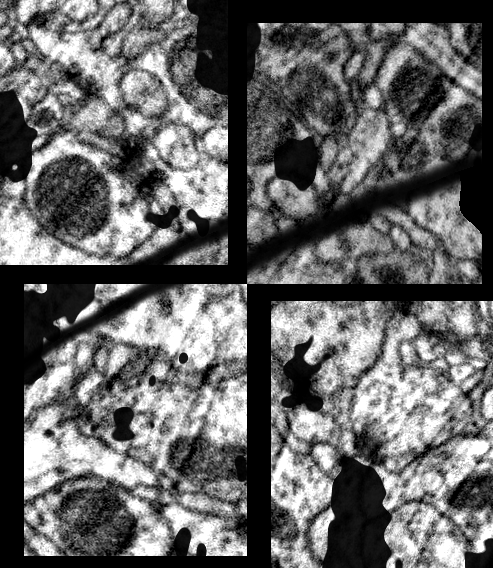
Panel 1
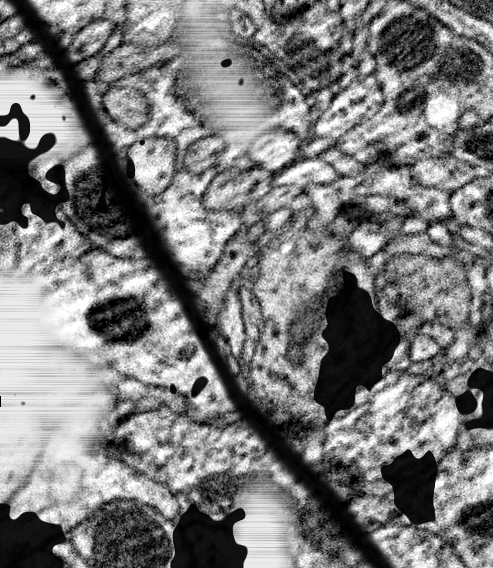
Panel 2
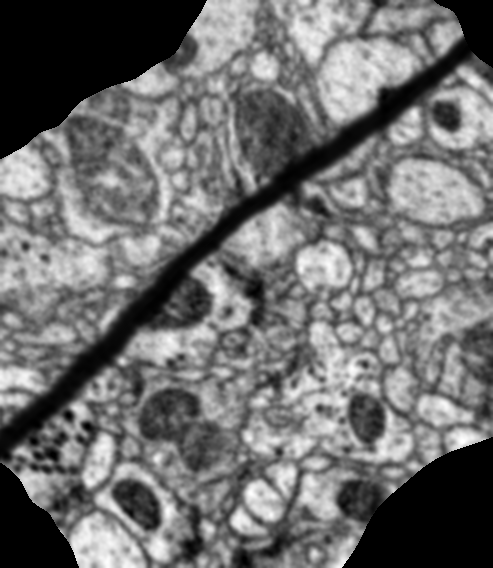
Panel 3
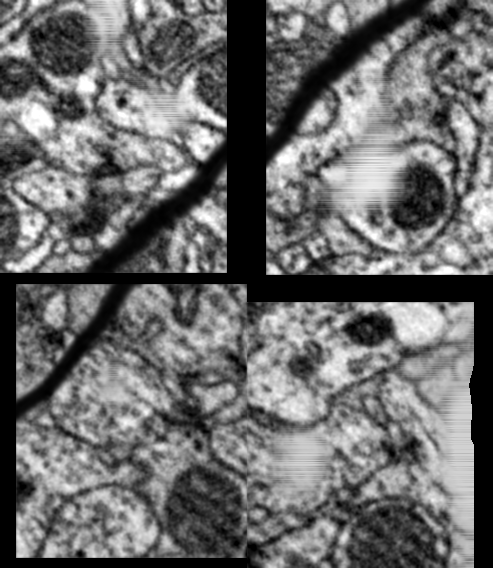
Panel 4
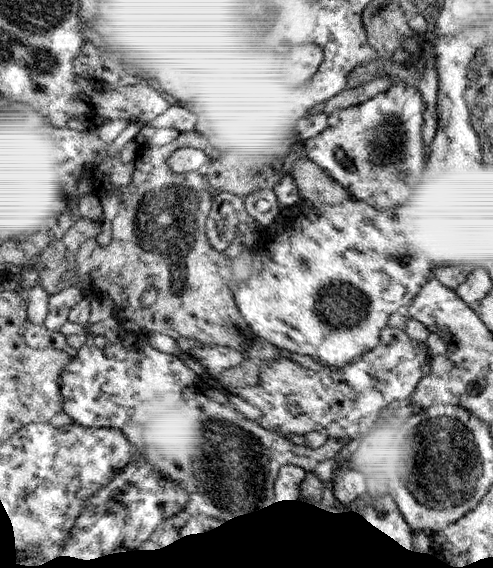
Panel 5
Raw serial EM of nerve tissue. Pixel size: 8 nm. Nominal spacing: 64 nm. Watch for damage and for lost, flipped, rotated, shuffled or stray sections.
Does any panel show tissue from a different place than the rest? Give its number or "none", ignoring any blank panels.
3

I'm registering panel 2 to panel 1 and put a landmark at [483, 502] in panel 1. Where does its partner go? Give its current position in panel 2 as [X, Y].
[484, 523]

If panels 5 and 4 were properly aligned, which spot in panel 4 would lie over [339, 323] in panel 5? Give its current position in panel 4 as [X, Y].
[296, 387]

